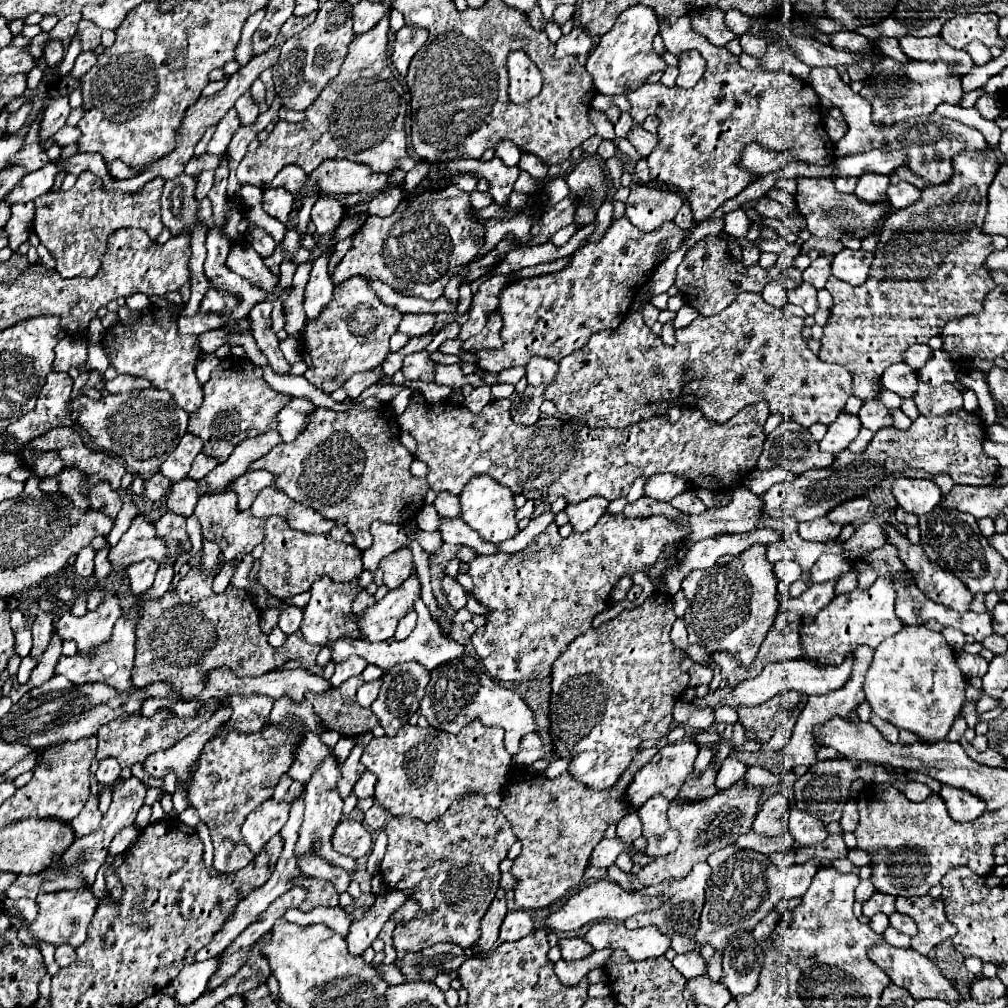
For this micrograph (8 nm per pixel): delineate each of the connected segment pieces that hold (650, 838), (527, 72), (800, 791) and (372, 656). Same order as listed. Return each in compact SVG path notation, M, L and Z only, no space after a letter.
M662 795L648 799L638 809L642 821L642 835L646 837L644 853L650 857L664 857L672 853L680 843L680 835L668 823L666 811L668 811L668 799L664 799Z
M510 51L508 55L510 75L510 99L514 103L526 103L542 89L542 73L522 51Z
M832 759L832 761L818 761L814 767L808 769L802 777L798 777L794 793L796 793L796 807L800 811L818 815L824 823L830 821L840 821L844 803L848 801L850 795L850 785L852 781L864 777L866 783L894 783L894 777L878 765L872 763L862 763L862 767L856 767L854 759Z
M422 599L416 601L416 613L418 613L418 625L416 629L410 633L408 639L404 641L396 641L396 639L386 639L386 641L376 641L376 643L366 643L366 641L356 641L352 637L342 637L336 639L336 643L326 643L326 647L332 649L332 661L340 663L344 659L348 659L350 655L358 655L362 659L366 659L370 665L378 665L380 669L390 669L394 665L400 663L408 663L408 661L416 661L422 667L426 667L428 671L432 671L434 667L438 667L444 661L462 657L462 645L452 641L450 637L444 637L440 631L440 625L432 619L428 607L424 605Z

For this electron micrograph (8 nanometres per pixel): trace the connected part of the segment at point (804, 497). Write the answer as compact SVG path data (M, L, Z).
M920 381L914 403L920 417L908 431L900 431L896 427L880 429L864 453L854 455L846 449L838 455L832 467L806 471L790 483L776 483L762 495L764 513L770 517L792 515L796 521L812 521L816 517L824 517L830 509L848 499L868 495L882 479L904 473L906 469L924 469L932 475L946 473L958 485L992 485L998 461L984 455L984 423L976 413L962 409L962 393L952 383L932 387Z

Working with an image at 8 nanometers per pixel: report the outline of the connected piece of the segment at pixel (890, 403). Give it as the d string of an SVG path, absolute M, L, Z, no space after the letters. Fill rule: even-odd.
M882 389L880 391L880 401L886 405L886 407L890 407L890 409L900 409L902 407L902 399L896 395L896 393L892 393L892 391L888 391L888 389Z

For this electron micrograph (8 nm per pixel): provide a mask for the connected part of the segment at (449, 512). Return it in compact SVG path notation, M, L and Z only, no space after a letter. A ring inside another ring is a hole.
M438 493L434 507L438 509L442 519L458 519L460 515L460 503L456 495L448 495L448 493Z

